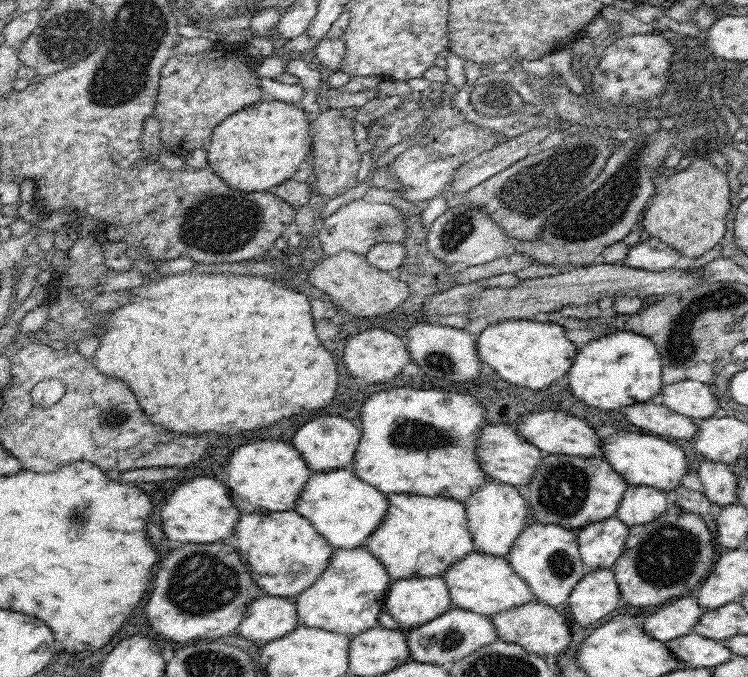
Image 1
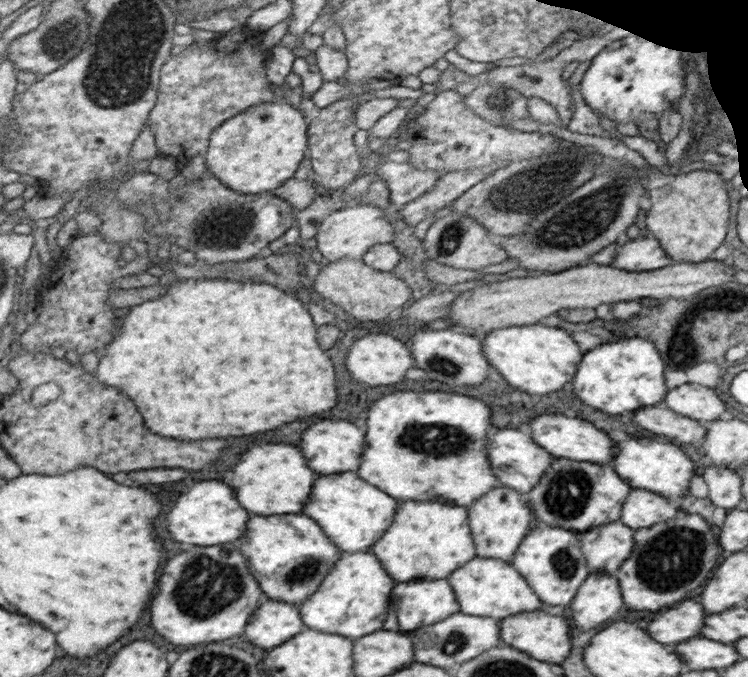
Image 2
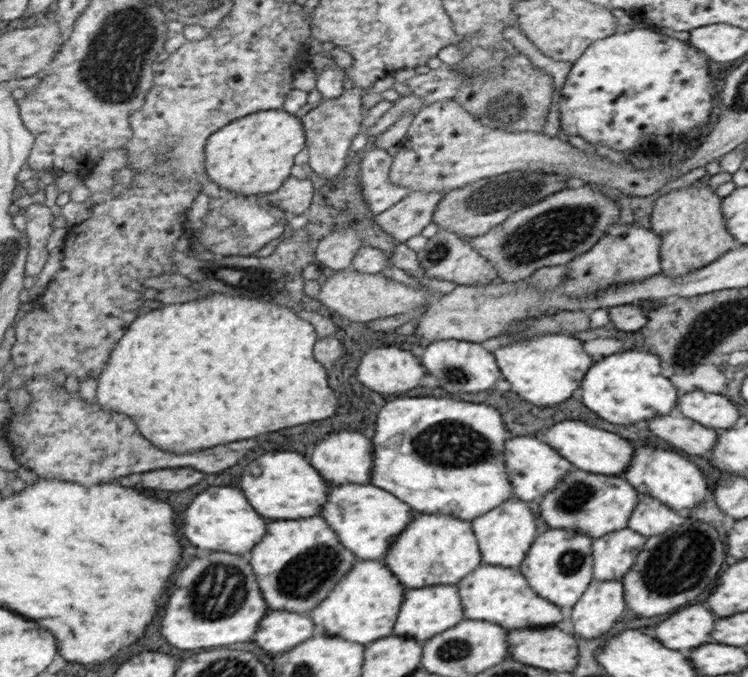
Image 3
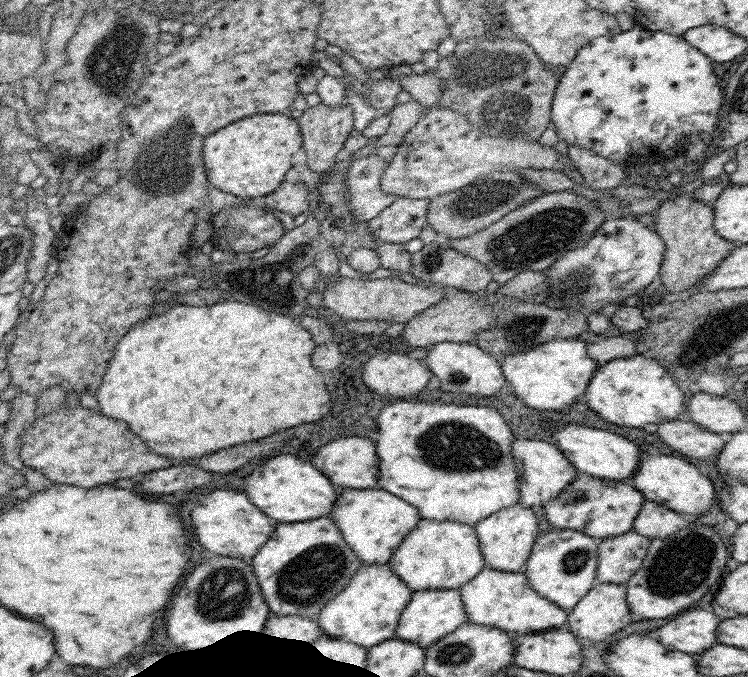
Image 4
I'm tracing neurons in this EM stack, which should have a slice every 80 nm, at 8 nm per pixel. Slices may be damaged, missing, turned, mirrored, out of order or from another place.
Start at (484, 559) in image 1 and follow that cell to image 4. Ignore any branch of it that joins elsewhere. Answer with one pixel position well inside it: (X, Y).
(505, 600)

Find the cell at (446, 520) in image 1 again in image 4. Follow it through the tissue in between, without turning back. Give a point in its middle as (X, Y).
(440, 555)

